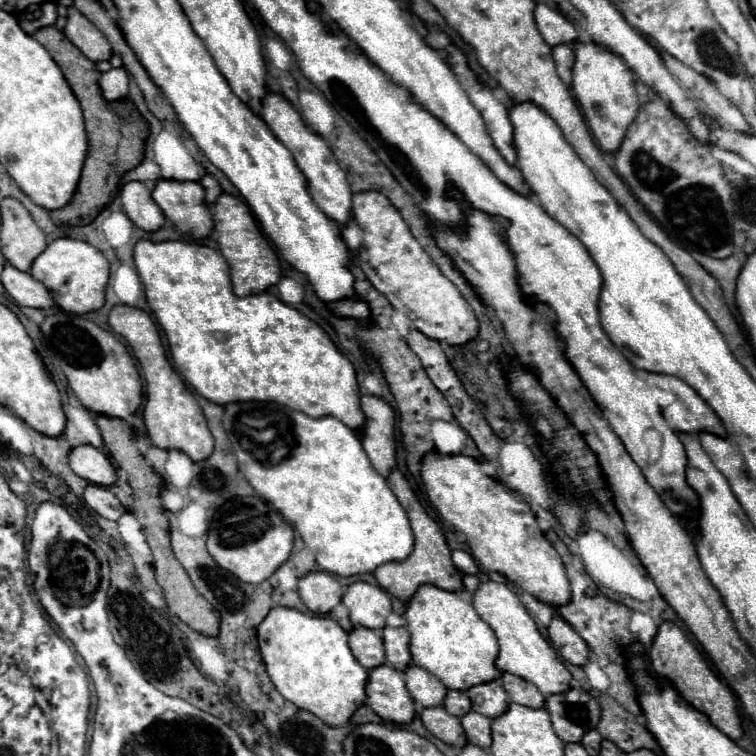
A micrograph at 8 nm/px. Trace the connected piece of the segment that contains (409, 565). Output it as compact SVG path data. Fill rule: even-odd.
M392 469L390 475L386 477L386 483L410 519L412 533L414 533L414 549L404 561L388 561L388 563L376 567L374 577L376 577L378 585L402 601L408 601L414 595L414 591L418 589L418 585L422 585L422 583L430 583L430 585L436 585L436 587L446 589L446 591L462 591L462 579L460 579L456 567L452 565L452 557L450 557L450 549L446 545L446 539L444 539L440 527L436 525L436 521L432 517L428 517L428 513L424 511L424 507L416 499L406 477L398 469Z

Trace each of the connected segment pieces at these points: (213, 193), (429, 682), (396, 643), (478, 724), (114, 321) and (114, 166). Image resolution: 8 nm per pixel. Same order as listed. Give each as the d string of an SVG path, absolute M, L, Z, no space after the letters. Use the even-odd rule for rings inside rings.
M204 175L204 177L200 179L200 185L206 189L206 203L208 203L208 205L212 205L212 203L218 199L218 195L222 193L218 181L216 181L212 175Z
M410 665L404 671L404 681L406 681L406 689L410 693L410 697L418 703L422 703L424 707L436 707L444 701L446 695L446 687L440 679L436 679L436 675L432 675L430 671L424 671L422 667Z
M384 627L382 629L384 649L386 649L386 665L404 671L410 665L410 633L404 627Z
M470 711L468 715L460 717L462 721L462 727L466 731L466 737L470 743L482 747L482 749L488 749L492 745L492 737L490 737L490 719L476 713L476 711Z
M116 305L116 307L112 307L112 311L108 315L108 323L114 333L122 335L128 341L132 353L136 355L136 359L142 367L142 373L146 379L144 425L148 429L152 443L158 445L160 449L184 451L192 461L206 459L214 449L214 439L212 439L212 433L208 431L206 417L204 417L198 401L194 399L194 395L186 393L184 381L176 375L176 371L168 363L164 347L160 343L158 329L156 329L154 321L150 319L150 315L136 307Z
M54 25L40 27L34 33L34 39L40 45L44 45L44 49L48 49L52 59L62 69L62 73L64 73L70 89L74 91L76 99L80 101L80 107L82 107L82 113L84 113L86 137L88 137L88 155L86 155L86 161L84 161L84 167L82 167L82 177L78 181L76 193L74 193L74 197L68 205L64 205L62 209L50 211L50 215L52 215L52 221L58 223L58 225L62 225L62 223L64 225L90 223L100 213L100 209L104 205L112 203L112 199L116 197L120 177L126 171L134 169L142 161L144 139L148 137L148 125L140 117L140 113L132 107L132 103L128 99L116 101L116 103L106 103L102 99L100 89L98 89L100 71L96 69L96 65L90 59L86 59L82 55L82 51L78 47L74 47L64 37L62 31L58 31ZM104 191L112 191L112 199L104 199ZM84 217L88 217L88 221L84 221Z

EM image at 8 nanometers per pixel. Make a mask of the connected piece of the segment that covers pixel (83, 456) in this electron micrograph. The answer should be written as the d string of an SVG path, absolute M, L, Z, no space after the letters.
M78 445L68 453L70 459L70 467L76 475L80 475L82 479L94 483L94 485L110 485L116 481L118 473L116 467L112 465L110 457L94 447L94 445Z

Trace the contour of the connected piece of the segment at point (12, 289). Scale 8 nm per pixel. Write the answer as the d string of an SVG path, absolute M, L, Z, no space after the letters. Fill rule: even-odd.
M10 263L4 265L2 285L8 291L8 295L14 297L14 301L18 305L42 307L42 309L48 309L48 307L54 305L48 289L40 281L32 279L32 275L26 273L26 271L18 271Z

